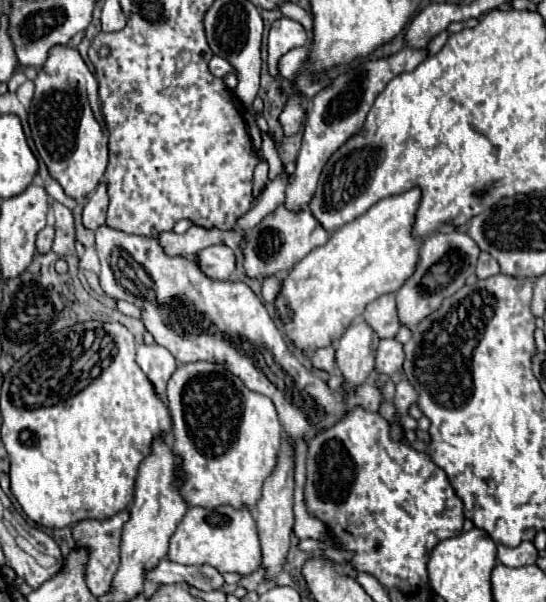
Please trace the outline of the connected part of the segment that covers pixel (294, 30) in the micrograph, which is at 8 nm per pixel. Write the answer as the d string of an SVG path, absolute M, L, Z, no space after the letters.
M279 18L273 22L271 30L269 30L269 38L267 38L267 68L271 76L279 76L279 60L283 54L287 54L293 48L305 46L307 44L307 32L305 28L289 18Z

